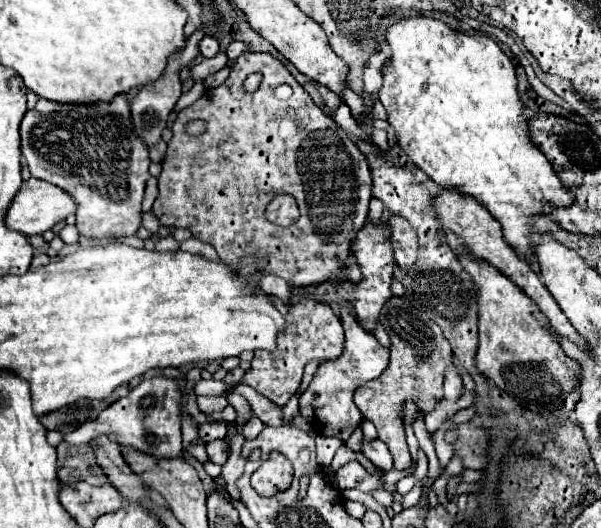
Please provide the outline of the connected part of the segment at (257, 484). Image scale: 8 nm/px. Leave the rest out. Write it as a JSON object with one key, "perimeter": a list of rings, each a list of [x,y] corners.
{"perimeter":[[[272,452],[270,458],[258,468],[258,474],[252,474],[252,488],[262,496],[274,496],[274,494],[284,492],[286,488],[290,488],[292,478],[294,478],[294,468],[286,460],[286,456],[282,456],[280,452]]]}

